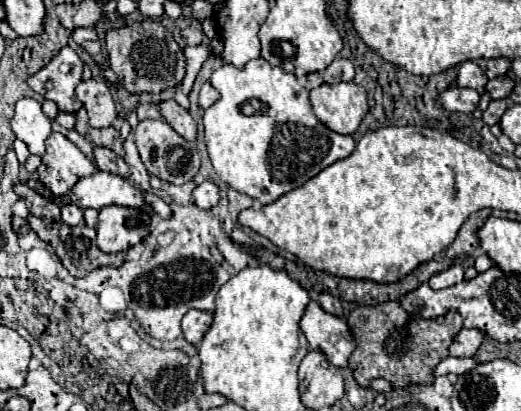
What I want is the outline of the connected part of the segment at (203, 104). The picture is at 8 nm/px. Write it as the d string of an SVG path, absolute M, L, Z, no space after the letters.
M206 82L202 88L200 88L200 96L198 96L198 104L200 104L200 108L210 108L216 100L220 98L220 94Z

